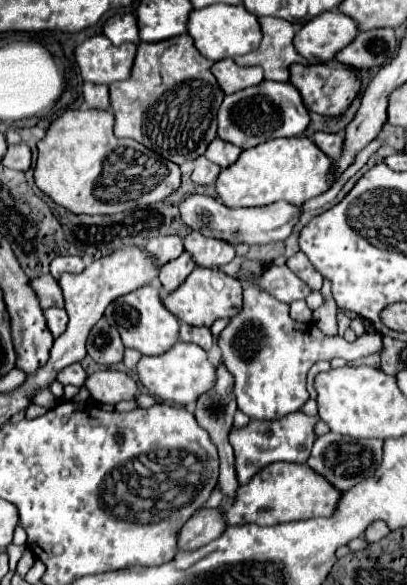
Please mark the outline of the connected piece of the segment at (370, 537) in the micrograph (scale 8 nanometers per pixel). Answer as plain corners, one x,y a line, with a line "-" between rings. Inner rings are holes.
373,521
373,523
367,527
367,531
365,531
365,539
367,539
367,541
379,541
379,539
387,537
389,531
391,531
391,529
387,527
385,521

